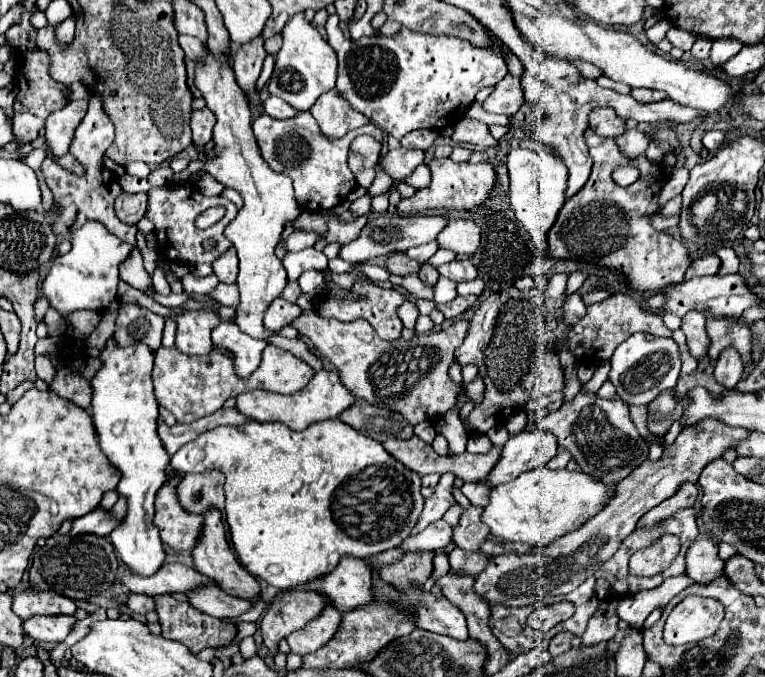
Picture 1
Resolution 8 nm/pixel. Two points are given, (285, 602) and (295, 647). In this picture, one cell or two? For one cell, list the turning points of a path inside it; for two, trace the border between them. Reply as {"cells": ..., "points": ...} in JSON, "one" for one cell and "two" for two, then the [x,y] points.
{"cells":"two","points":[[286,638],[290,633],[299,631],[308,621],[318,616],[319,612],[322,612],[322,609],[327,607],[327,604]]}

